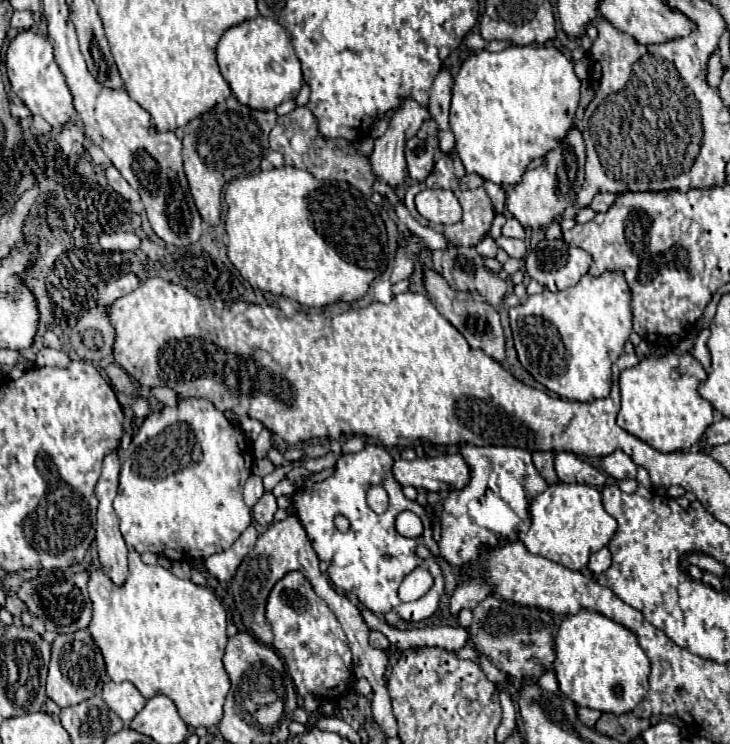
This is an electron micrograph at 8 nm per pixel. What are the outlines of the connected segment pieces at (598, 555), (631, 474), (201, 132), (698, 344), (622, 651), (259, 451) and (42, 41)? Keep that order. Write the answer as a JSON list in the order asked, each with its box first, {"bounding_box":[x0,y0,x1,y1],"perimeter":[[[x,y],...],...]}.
[{"bounding_box":[589,547,611,573],"perimeter":[[[603,547],[603,549],[599,549],[599,551],[595,551],[591,557],[589,557],[589,569],[593,571],[593,573],[603,573],[607,567],[611,565],[611,553],[609,553],[609,549],[607,547]]]},{"bounding_box":[599,451,637,481],"perimeter":[[[615,451],[607,457],[603,457],[599,469],[605,471],[607,475],[611,475],[617,481],[635,479],[635,475],[637,475],[637,465],[623,451]]]},{"bounding_box":[183,95,277,225],"perimeter":[[[235,95],[217,103],[213,109],[185,125],[183,163],[191,195],[205,223],[217,225],[221,215],[221,189],[235,177],[249,175],[259,169],[269,149],[269,131],[277,121],[275,111],[251,109],[237,101]]]},{"bounding_box":[691,329,711,371],"perimeter":[[[701,329],[695,343],[693,343],[693,349],[691,349],[691,355],[695,359],[701,361],[701,365],[709,371],[711,369],[711,357],[709,357],[709,351],[707,351],[707,339],[709,339],[709,329]]]},{"bounding_box":[555,609,649,715],"perimeter":[[[581,609],[575,615],[567,615],[555,635],[555,675],[559,681],[559,689],[565,697],[569,697],[571,701],[575,701],[575,705],[579,707],[589,707],[589,709],[597,709],[601,713],[613,713],[613,715],[621,715],[631,711],[645,695],[649,689],[649,659],[643,653],[643,649],[639,647],[639,641],[635,637],[635,633],[619,623],[615,623],[613,619],[597,613],[597,611],[589,611],[589,609]]]},{"bounding_box":[253,429,271,459],"perimeter":[[[263,429],[259,433],[259,437],[257,437],[257,441],[253,443],[253,455],[255,455],[255,459],[265,459],[269,449],[271,449],[271,431]]]},{"bounding_box":[5,29,75,131],"perimeter":[[[31,29],[19,31],[7,47],[5,65],[7,65],[7,77],[11,83],[11,89],[29,107],[29,111],[33,115],[41,115],[47,123],[51,123],[51,127],[55,131],[63,129],[75,117],[71,93],[67,89],[63,73],[59,71],[59,67],[53,59],[53,45],[51,45],[49,37],[39,35]]]}]

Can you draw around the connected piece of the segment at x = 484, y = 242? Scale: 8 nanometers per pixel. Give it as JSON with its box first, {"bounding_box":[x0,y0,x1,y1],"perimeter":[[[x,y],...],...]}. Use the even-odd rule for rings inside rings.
{"bounding_box":[475,237,497,257],"perimeter":[[[483,237],[477,245],[475,245],[475,249],[477,249],[477,253],[481,255],[481,257],[495,257],[497,255],[497,243],[491,239],[491,237]]]}

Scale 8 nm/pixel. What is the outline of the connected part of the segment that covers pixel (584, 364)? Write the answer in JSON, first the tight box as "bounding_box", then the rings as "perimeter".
{"bounding_box":[509,271,633,403],"perimeter":[[[605,271],[599,277],[585,275],[577,285],[557,293],[545,289],[543,293],[531,295],[527,297],[527,301],[513,307],[513,311],[509,311],[509,319],[519,361],[535,377],[535,381],[539,381],[543,387],[557,393],[559,397],[571,401],[591,403],[609,397],[611,365],[623,353],[623,347],[631,335],[633,321],[631,291],[621,271]]]}

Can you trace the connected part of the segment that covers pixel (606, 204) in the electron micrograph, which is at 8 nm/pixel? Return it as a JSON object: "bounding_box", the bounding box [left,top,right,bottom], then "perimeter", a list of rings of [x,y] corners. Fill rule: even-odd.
{"bounding_box":[589,193,617,211],"perimeter":[[[597,193],[589,207],[591,207],[593,211],[607,211],[607,209],[615,203],[615,199],[617,199],[615,193]]]}

